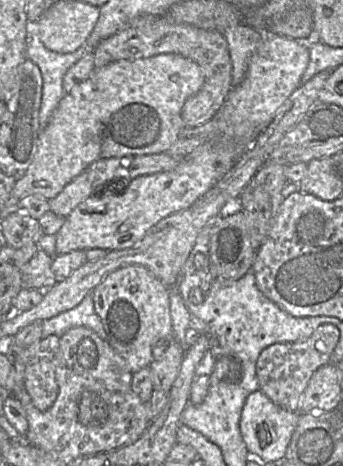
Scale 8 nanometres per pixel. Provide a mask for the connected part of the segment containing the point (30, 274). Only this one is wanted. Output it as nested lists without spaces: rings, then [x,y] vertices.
[[[40,249],[21,268],[23,288],[46,290],[54,286],[58,277],[52,271],[53,257]]]

